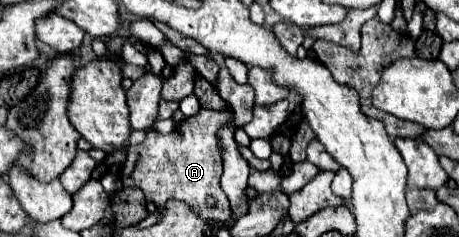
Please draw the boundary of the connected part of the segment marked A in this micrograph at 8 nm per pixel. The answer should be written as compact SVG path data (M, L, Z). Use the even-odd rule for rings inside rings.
M200 109L168 135L148 131L140 145L128 147L128 157L122 169L124 187L140 187L146 201L152 201L156 207L164 207L168 199L178 199L204 221L226 221L232 215L232 209L226 193L220 187L222 157L216 147L216 131L224 121L230 119L230 111ZM206 197L212 197L214 203L206 203Z

